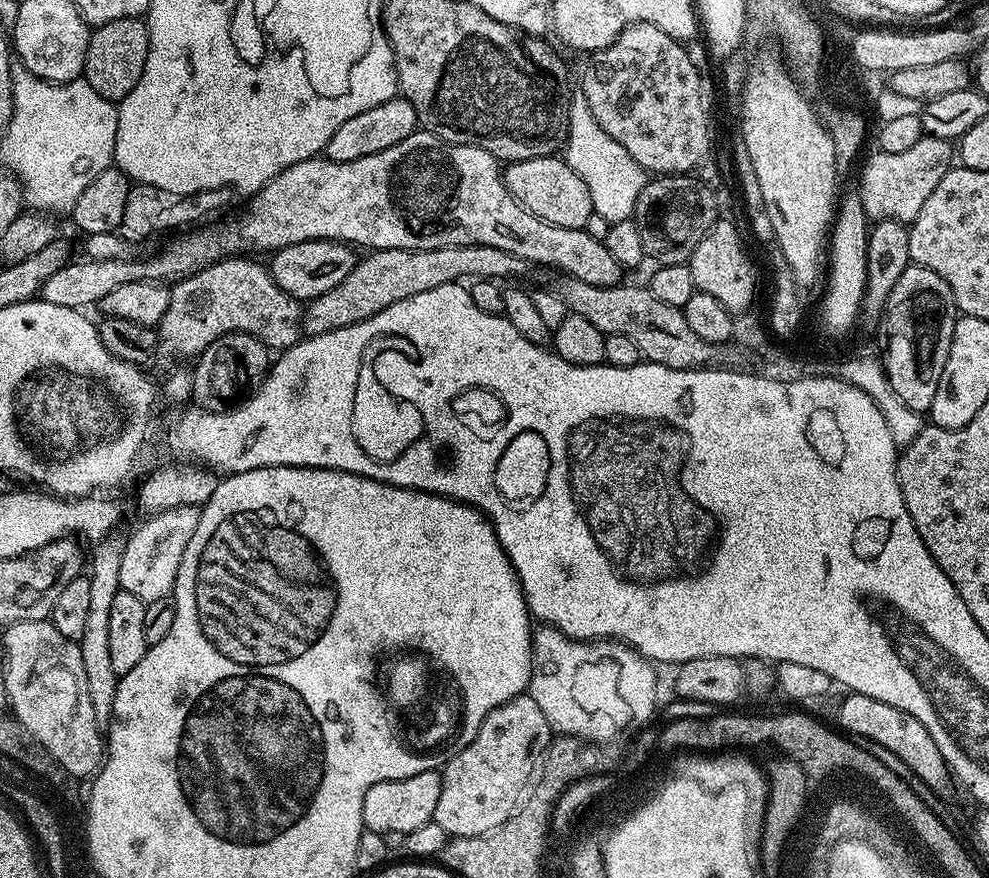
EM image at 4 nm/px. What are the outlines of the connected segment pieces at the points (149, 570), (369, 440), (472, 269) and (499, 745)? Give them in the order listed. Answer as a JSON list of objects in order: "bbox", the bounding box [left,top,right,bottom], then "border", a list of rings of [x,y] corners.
[{"bbox":[121,504,200,605],"border":[[[195,504],[168,508],[149,515],[148,521],[132,537],[127,537],[122,554],[121,589],[134,594],[134,598],[144,605],[158,602],[158,598],[172,596],[178,578],[178,566],[182,566],[182,554],[186,554],[186,546],[190,546],[190,538],[194,538],[194,530],[198,530],[199,517],[200,508]]]},{"bbox":[352,334,417,465],"border":[[[392,334],[376,336],[368,343],[366,350],[360,354],[358,386],[352,395],[357,400],[356,405],[352,408],[352,426],[361,450],[371,456],[376,463],[389,465],[396,460],[397,456],[409,456],[413,453],[414,436],[408,433],[412,428],[411,422],[408,421],[410,405],[400,398],[394,398],[394,394],[389,392],[378,394],[374,366],[370,366],[372,364],[370,356],[376,356],[384,348],[417,348],[417,344],[411,337],[403,338],[402,335]]]},{"bbox":[302,244,530,336],"border":[[[467,244],[466,246],[450,246],[449,248],[381,248],[367,253],[365,258],[357,259],[356,265],[334,286],[334,290],[326,290],[316,300],[307,301],[302,314],[302,328],[308,336],[317,336],[332,332],[335,328],[354,326],[358,322],[370,319],[374,314],[386,310],[394,302],[402,302],[402,298],[410,298],[414,294],[422,294],[422,290],[434,290],[434,286],[455,284],[463,281],[463,276],[471,278],[495,279],[524,276],[530,269],[529,261],[497,247]]]},{"bbox":[432,694,554,838],"border":[[[527,694],[510,698],[502,706],[488,712],[488,717],[482,722],[474,742],[462,748],[454,758],[443,765],[440,772],[442,794],[438,794],[438,806],[432,819],[449,837],[472,836],[478,838],[495,827],[502,826],[517,808],[521,784],[526,778],[534,776],[532,763],[537,763],[538,754],[544,754],[554,737],[554,729],[549,724],[546,714],[538,707],[538,702]]]}]

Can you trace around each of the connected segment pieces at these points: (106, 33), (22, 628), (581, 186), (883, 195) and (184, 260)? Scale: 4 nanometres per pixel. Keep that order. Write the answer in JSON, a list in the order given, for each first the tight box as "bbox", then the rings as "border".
[{"bbox":[83,17,148,102],"border":[[[141,17],[114,18],[114,22],[99,25],[92,32],[92,37],[86,50],[83,79],[102,98],[119,102],[138,86],[138,78],[142,78],[142,70],[148,57],[148,26]]]},{"bbox":[3,620,106,777],"border":[[[20,620],[7,625],[3,632],[4,688],[8,691],[8,700],[12,703],[21,726],[56,759],[53,761],[63,768],[69,777],[91,777],[105,759],[106,754],[98,754],[98,744],[106,744],[106,740],[102,735],[102,724],[100,728],[99,722],[96,721],[96,704],[92,701],[94,689],[88,681],[79,643],[62,638],[62,634],[58,634],[58,630],[48,620]]]},{"bbox":[503,155,592,228],"border":[[[559,155],[539,156],[529,160],[511,161],[503,169],[504,184],[510,194],[523,208],[530,210],[540,220],[547,224],[563,228],[583,228],[592,215],[590,190],[586,182],[568,165],[567,159]]]},{"bbox":[858,134,954,222],"border":[[[927,134],[921,135],[910,150],[902,150],[898,154],[886,154],[879,150],[873,152],[860,172],[858,186],[862,206],[869,218],[895,218],[905,222],[916,220],[922,206],[926,206],[926,198],[934,194],[934,186],[942,182],[954,164],[953,141]]]},{"bbox":[38,158,334,310],"border":[[[324,158],[303,160],[286,170],[255,193],[251,212],[245,214],[237,224],[229,226],[225,232],[212,230],[198,232],[186,240],[169,246],[150,260],[89,260],[73,259],[62,270],[50,274],[38,293],[39,299],[50,302],[54,306],[66,306],[77,310],[88,310],[88,307],[99,305],[110,290],[122,286],[122,282],[138,282],[139,280],[158,280],[161,282],[179,282],[186,276],[209,268],[221,259],[220,244],[229,244],[232,248],[241,248],[241,253],[252,254],[252,251],[271,253],[277,248],[285,248],[307,240],[332,240],[332,232],[324,232],[320,224],[324,224],[324,210],[328,210],[328,220],[334,220],[334,198],[324,204],[324,192],[320,192],[320,184],[324,184]]]}]

